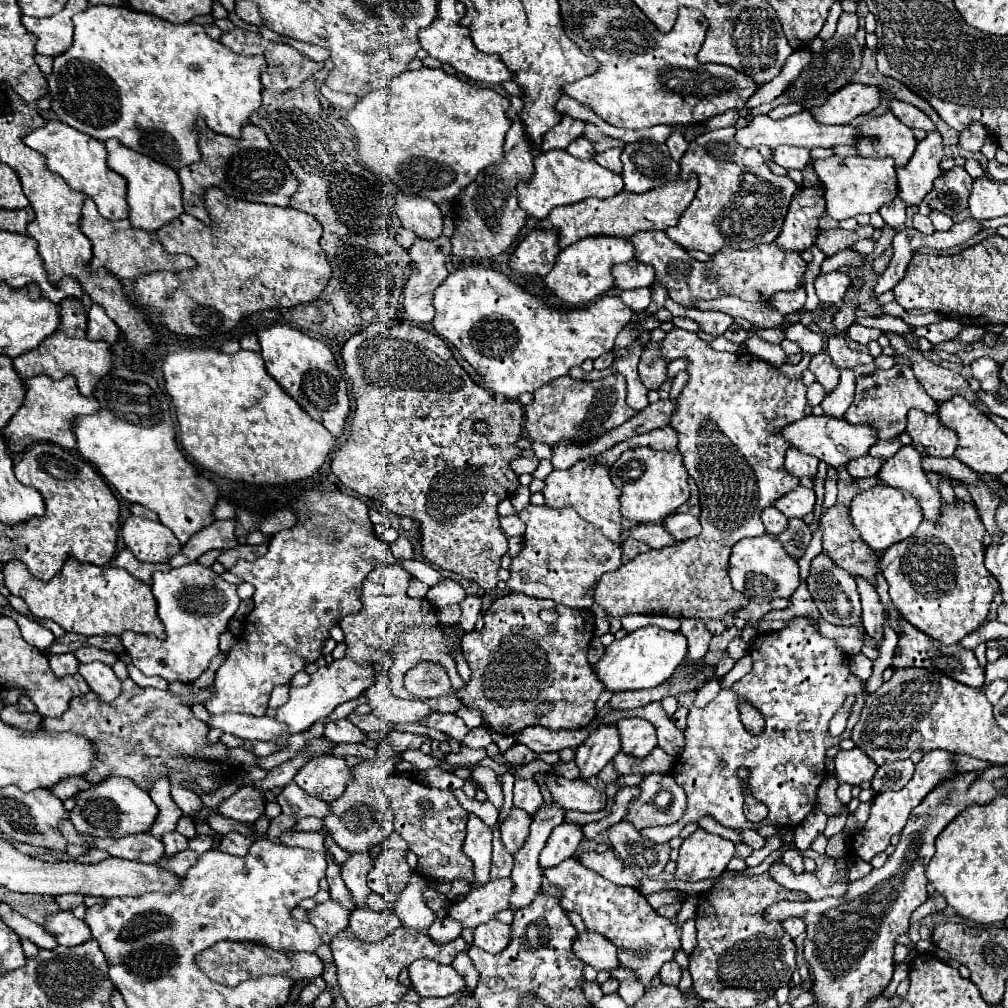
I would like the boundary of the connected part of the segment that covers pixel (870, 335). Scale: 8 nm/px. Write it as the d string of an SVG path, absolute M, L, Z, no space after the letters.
M852 324L852 326L848 328L848 336L850 336L854 342L858 342L858 344L866 346L868 342L872 342L872 340L878 340L878 338L882 336L882 330L878 330L878 328L866 328L866 326Z

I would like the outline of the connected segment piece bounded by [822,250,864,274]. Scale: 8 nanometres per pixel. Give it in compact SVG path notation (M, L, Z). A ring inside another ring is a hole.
M842 250L842 252L838 252L838 254L834 254L834 256L830 256L830 258L824 260L824 264L822 264L822 272L826 274L826 272L830 272L830 270L838 270L838 268L860 266L862 262L864 262L864 258L858 256L856 252L852 252L852 250Z

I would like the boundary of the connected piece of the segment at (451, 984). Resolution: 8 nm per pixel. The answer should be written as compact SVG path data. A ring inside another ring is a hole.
M420 958L408 966L412 990L420 996L452 996L464 988L464 978L452 968L428 958Z

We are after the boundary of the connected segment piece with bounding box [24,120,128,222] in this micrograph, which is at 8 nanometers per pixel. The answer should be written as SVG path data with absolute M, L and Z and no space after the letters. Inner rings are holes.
M50 120L46 126L34 130L24 138L24 144L36 152L40 152L46 158L46 168L66 180L66 184L78 192L84 192L90 196L100 214L106 220L122 220L128 218L128 204L126 204L126 180L108 168L106 164L106 148L104 142L98 142L96 138L82 134L68 124L62 124L60 120Z

